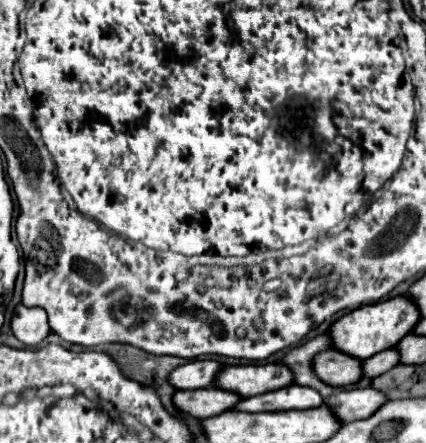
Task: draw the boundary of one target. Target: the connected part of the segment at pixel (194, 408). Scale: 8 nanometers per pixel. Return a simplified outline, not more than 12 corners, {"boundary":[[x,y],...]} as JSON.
{"boundary":[[216,387],[176,391],[172,403],[196,419],[232,409],[240,397]]}

